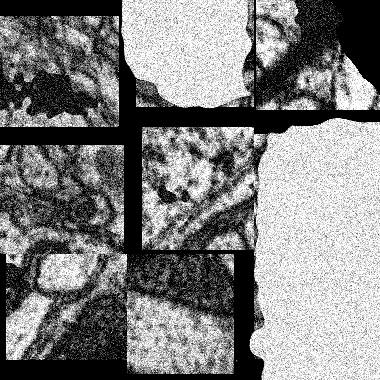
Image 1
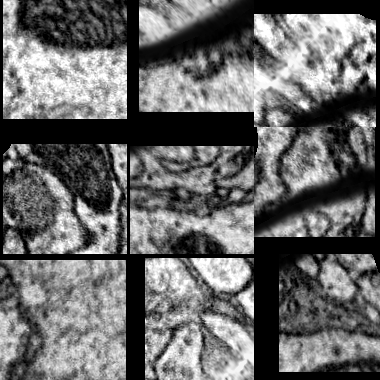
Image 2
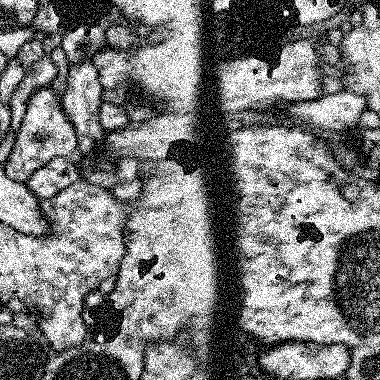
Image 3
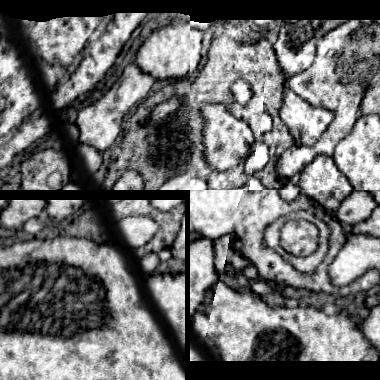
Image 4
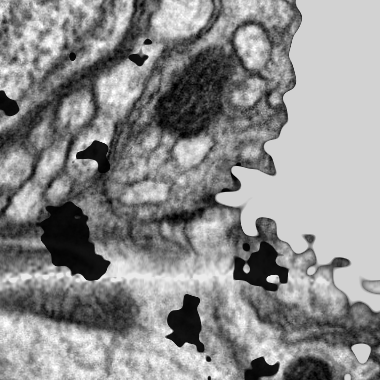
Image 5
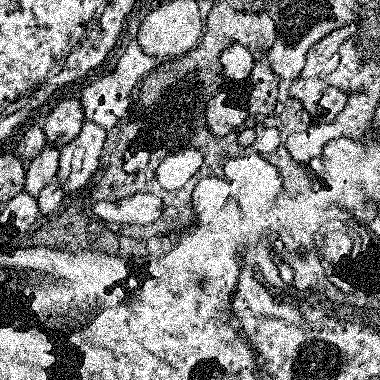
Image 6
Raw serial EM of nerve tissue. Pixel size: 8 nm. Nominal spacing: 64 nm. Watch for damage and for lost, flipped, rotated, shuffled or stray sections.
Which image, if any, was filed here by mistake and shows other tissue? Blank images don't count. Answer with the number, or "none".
3

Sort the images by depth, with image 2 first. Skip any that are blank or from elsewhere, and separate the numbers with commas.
2, 4, 6, 5, 1

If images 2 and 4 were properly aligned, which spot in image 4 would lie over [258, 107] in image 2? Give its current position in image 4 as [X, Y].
[86, 116]

